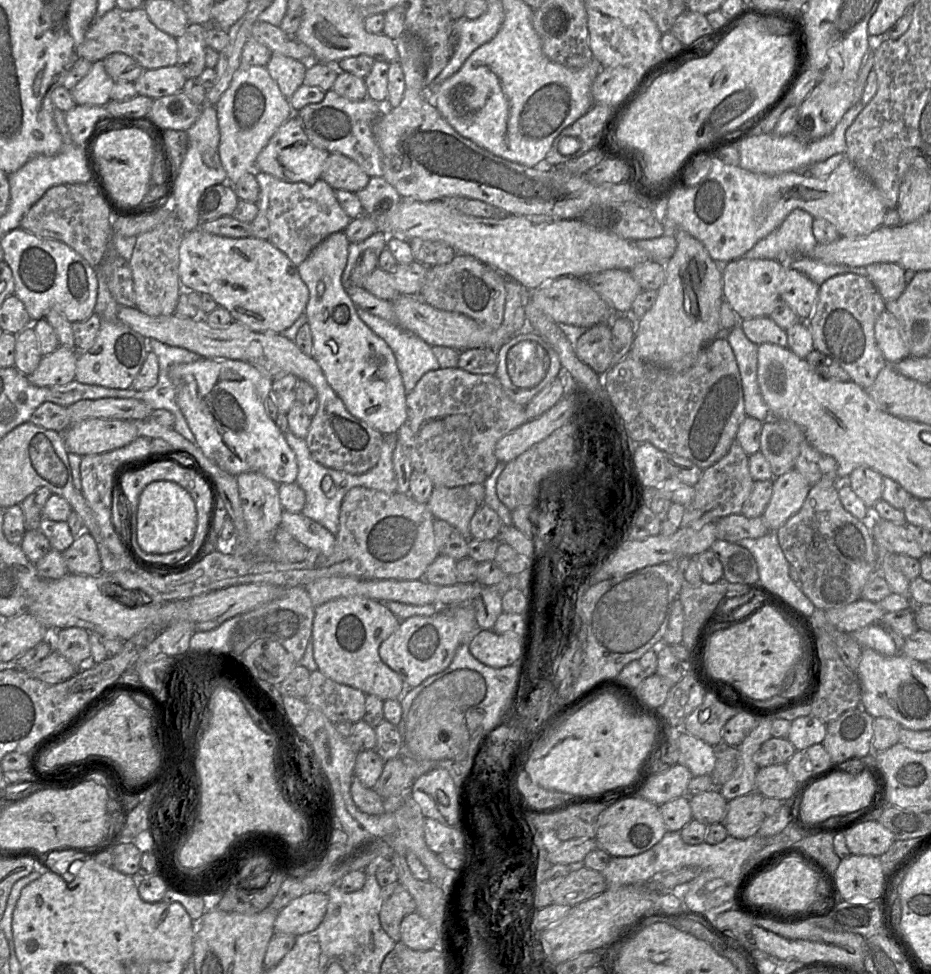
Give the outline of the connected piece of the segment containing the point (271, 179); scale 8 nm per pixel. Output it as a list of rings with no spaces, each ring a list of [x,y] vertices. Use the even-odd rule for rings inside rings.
[[[256,171],[260,187],[257,206],[270,224],[269,241],[298,267],[312,250],[333,233],[345,231],[351,218],[339,204],[335,190],[323,179],[313,185],[287,183],[265,172]]]

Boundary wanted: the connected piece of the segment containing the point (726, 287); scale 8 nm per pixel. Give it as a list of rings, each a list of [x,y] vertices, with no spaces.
[[[745,257],[721,265],[724,300],[740,320],[770,316],[776,303],[780,301],[779,286],[783,281],[785,265],[777,260]]]

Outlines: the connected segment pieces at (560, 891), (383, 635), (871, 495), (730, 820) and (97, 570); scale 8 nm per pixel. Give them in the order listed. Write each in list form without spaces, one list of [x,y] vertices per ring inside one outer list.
[[[582,864],[574,867],[552,891],[552,904],[575,906],[607,889],[601,872],[588,869]]]
[[[363,597],[339,598],[316,607],[311,641],[318,670],[334,682],[366,695],[375,695],[383,701],[400,699],[406,691],[405,683],[378,654],[381,643],[398,629],[400,623],[384,602]]]
[[[867,466],[855,468],[847,483],[853,492],[873,511],[875,504],[882,499],[883,476]]]
[[[758,791],[728,801],[724,826],[728,835],[746,839],[758,833],[767,817],[763,811],[763,796]]]
[[[83,531],[71,546],[62,552],[69,574],[97,576],[102,573],[102,563],[93,536]]]

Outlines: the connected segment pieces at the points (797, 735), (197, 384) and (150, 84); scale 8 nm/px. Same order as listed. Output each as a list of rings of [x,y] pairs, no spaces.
[[[813,715],[802,716],[791,722],[787,739],[796,751],[806,751],[810,746],[822,743],[826,735],[826,723]]]
[[[208,358],[174,364],[169,369],[169,377],[195,443],[219,468],[234,476],[245,472],[261,473],[278,485],[295,482],[296,456],[265,411],[272,377],[247,362]]]
[[[179,66],[145,70],[134,82],[138,95],[157,99],[181,92],[187,81]]]

